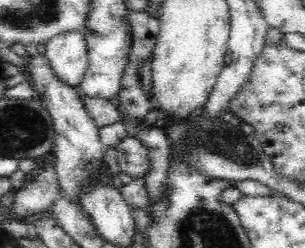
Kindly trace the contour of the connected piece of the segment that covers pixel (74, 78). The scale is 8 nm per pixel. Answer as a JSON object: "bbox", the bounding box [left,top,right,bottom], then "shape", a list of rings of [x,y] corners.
{"bbox":[45,32,89,86],"shape":[[[84,32],[59,33],[48,40],[45,48],[54,72],[70,86],[80,85],[89,61]]]}

